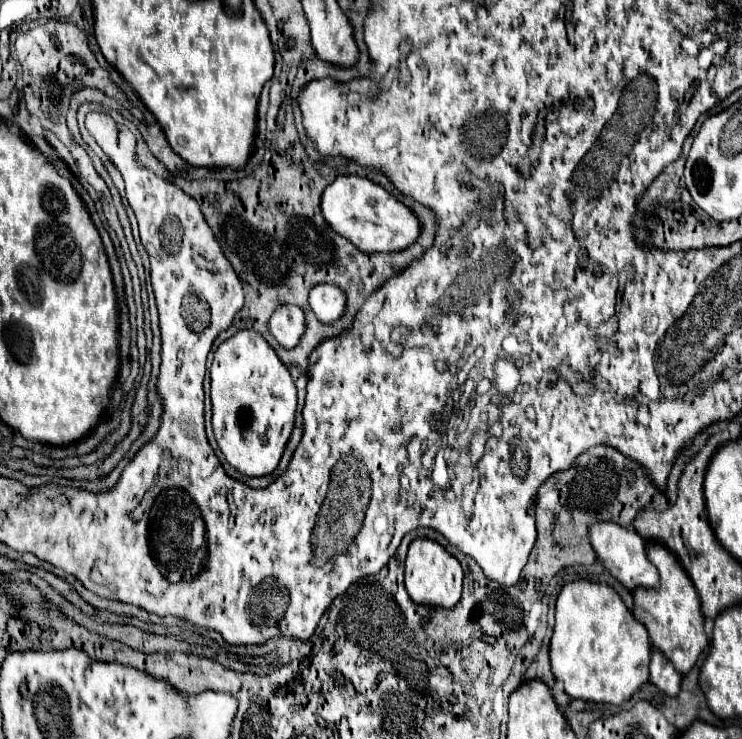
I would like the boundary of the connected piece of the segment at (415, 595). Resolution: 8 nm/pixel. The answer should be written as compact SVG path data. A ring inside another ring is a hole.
M413 540L405 560L405 588L415 604L433 608L453 608L461 598L463 570L457 558L445 552L437 542Z

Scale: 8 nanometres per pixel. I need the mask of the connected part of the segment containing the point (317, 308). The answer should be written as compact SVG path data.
M315 284L309 290L309 306L321 322L333 322L345 312L345 294L331 284Z

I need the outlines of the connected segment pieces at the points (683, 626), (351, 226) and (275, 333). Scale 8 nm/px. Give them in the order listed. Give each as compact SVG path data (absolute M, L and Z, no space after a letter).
M647 542L647 558L659 570L659 588L635 588L633 590L633 616L647 628L651 644L663 650L679 674L687 674L703 648L707 646L707 636L703 630L703 614L697 590L683 570L679 558L671 554L665 546L657 542Z
M339 176L331 186L325 188L321 196L321 214L325 222L331 226L331 230L343 238L347 238L351 244L355 244L361 252L395 252L411 246L415 238L419 236L419 220L417 216L401 202L391 198L381 186L369 182L367 178L359 176Z
M291 304L279 306L269 320L269 332L283 348L297 346L299 338L303 336L303 330L305 330L305 314Z

